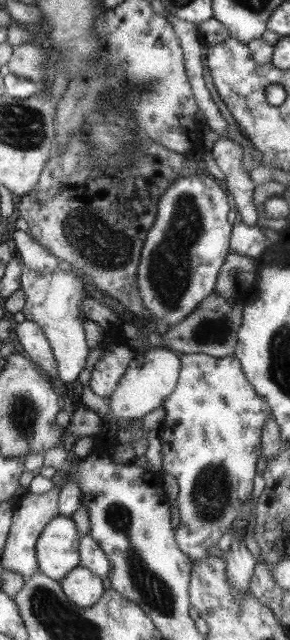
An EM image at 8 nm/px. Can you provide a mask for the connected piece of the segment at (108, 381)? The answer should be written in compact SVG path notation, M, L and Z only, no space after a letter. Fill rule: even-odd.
M119 344L112 350L106 350L91 372L90 388L92 388L92 392L102 398L110 397L121 378L128 372L132 362L132 349L129 345Z

